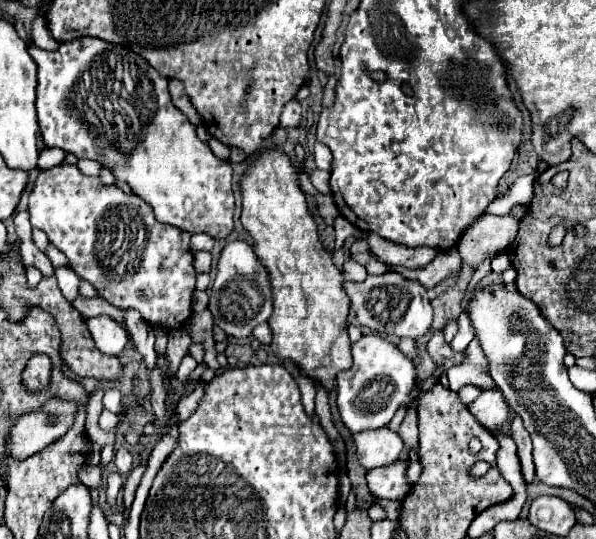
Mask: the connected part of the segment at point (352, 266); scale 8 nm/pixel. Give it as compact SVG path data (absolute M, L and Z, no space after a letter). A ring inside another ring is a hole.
M348 238L343 244L346 258L343 264L343 276L345 276L345 280L353 280L353 282L363 282L363 280L365 280L365 276L367 276L367 274L365 274L365 270L363 270L363 266L351 260L350 247L353 242L353 239Z

